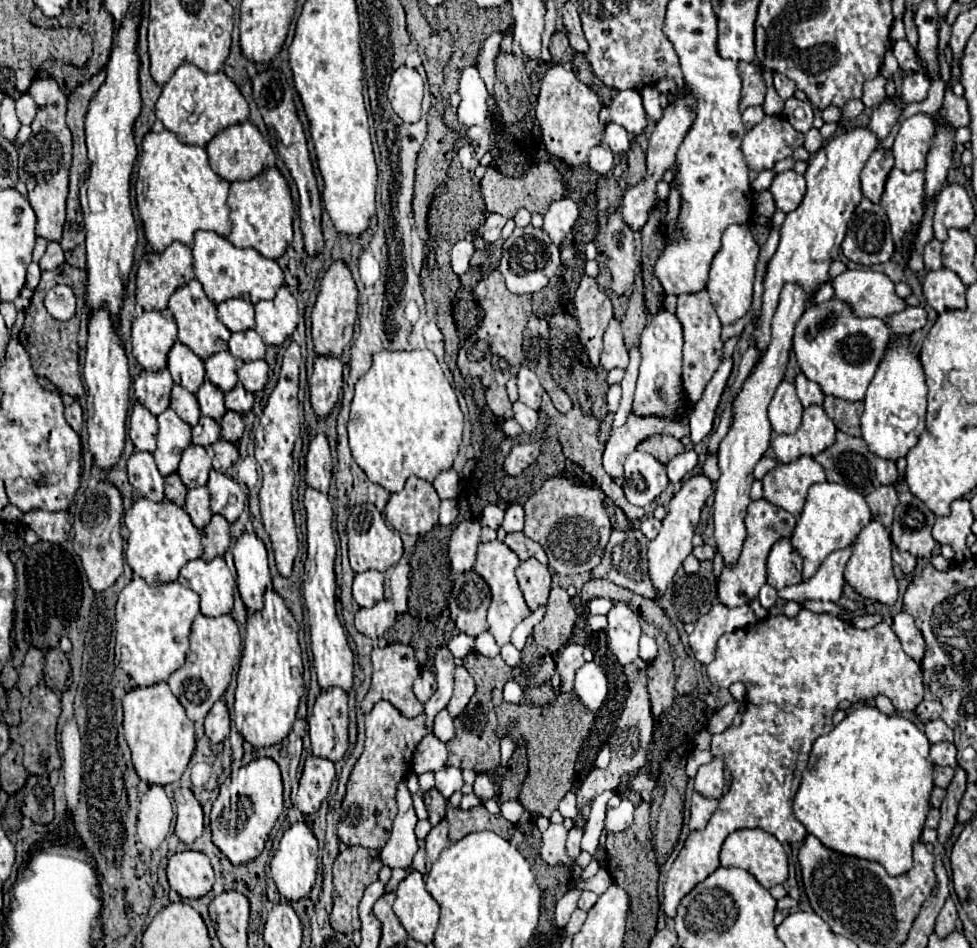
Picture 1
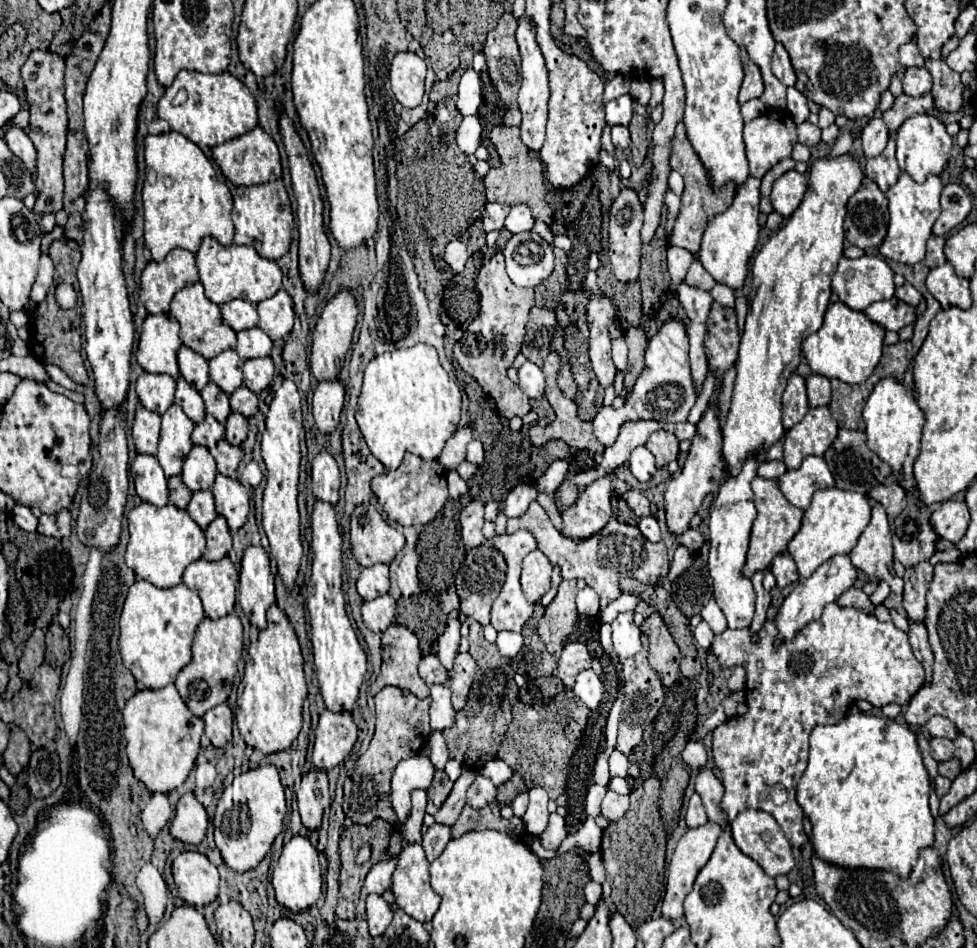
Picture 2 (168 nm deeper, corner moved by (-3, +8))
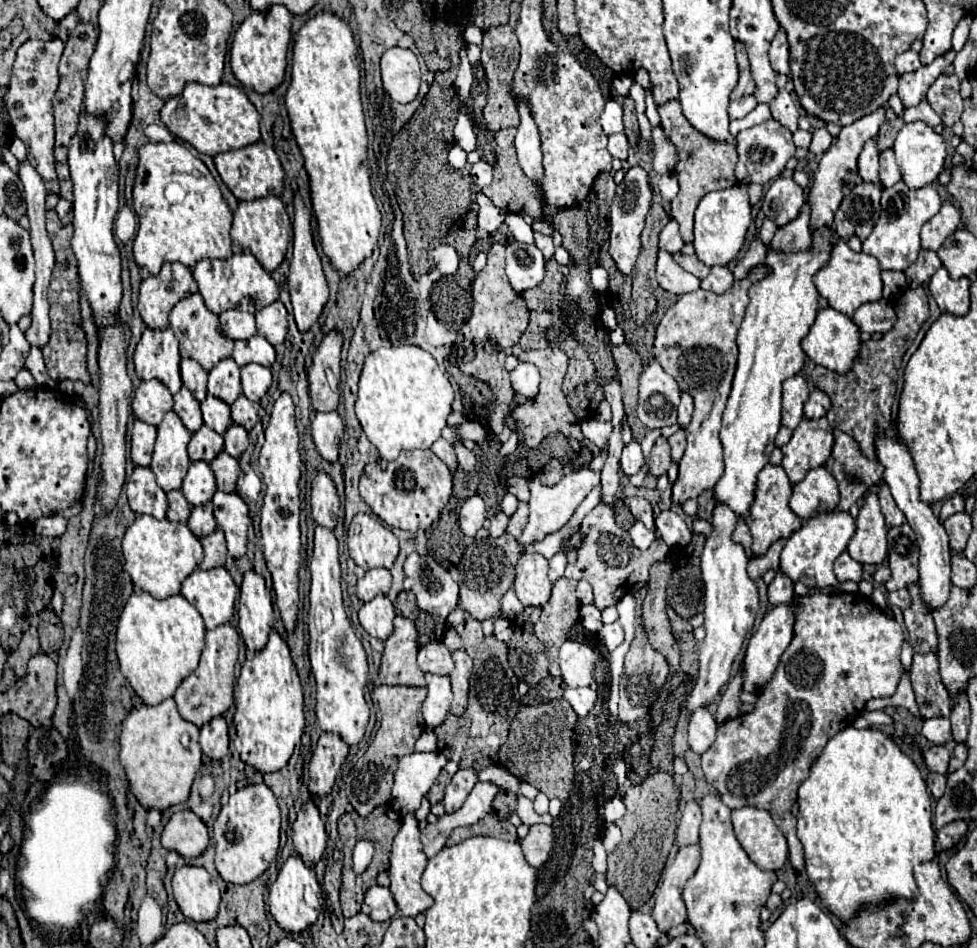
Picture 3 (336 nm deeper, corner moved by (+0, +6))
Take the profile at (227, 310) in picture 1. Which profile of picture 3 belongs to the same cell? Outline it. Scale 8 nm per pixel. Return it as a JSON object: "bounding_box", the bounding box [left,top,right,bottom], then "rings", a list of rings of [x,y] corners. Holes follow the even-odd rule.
{"bounding_box":[219,308,255,340],"rings":[[[231,308],[219,314],[219,318],[221,318],[223,334],[229,336],[231,340],[245,340],[255,334],[255,316],[245,310]]]}

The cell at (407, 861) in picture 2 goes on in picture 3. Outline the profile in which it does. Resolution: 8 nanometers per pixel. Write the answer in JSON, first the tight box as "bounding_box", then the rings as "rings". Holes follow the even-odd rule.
{"bounding_box":[389,814,433,918],"rings":[[[407,814],[403,818],[403,826],[399,830],[399,834],[395,836],[393,840],[393,848],[391,848],[391,866],[389,866],[389,890],[395,898],[395,904],[399,908],[399,912],[403,916],[411,916],[415,918],[417,914],[425,912],[427,908],[433,906],[433,898],[421,888],[421,874],[427,866],[427,856],[423,854],[423,846],[421,846],[421,840],[419,840],[419,826],[417,826],[417,820],[413,818],[413,814]]]}

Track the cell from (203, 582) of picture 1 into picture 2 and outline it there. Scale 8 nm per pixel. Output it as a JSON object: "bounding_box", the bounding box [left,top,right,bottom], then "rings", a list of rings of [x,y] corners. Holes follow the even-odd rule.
{"bounding_box":[184,558,238,620],"rings":[[[200,558],[192,562],[184,572],[184,584],[198,592],[210,620],[228,616],[234,610],[238,570],[230,558],[222,558],[218,562]]]}

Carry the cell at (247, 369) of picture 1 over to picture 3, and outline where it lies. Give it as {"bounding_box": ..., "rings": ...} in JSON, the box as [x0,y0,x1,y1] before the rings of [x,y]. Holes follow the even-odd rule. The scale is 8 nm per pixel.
{"bounding_box":[241,364,271,402],"rings":[[[245,364],[241,368],[241,386],[243,386],[243,394],[249,400],[259,402],[261,396],[271,386],[271,370],[257,364]]]}

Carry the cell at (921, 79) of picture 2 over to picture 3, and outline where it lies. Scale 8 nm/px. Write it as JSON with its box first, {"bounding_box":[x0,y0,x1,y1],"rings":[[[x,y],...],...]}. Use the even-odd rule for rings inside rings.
{"bounding_box":[899,50,955,108],"rings":[[[955,50],[945,52],[941,58],[933,60],[927,66],[921,66],[915,72],[909,74],[901,74],[899,76],[899,98],[903,102],[905,108],[909,106],[917,106],[921,100],[925,100],[925,94],[929,90],[929,86],[937,80],[939,74],[945,72],[945,68],[955,60]]]}

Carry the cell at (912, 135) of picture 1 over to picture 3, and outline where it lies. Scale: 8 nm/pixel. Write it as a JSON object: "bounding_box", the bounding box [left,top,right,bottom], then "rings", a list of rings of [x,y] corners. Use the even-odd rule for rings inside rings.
{"bounding_box":[893,122,947,190],"rings":[[[925,122],[905,124],[897,134],[893,150],[895,150],[895,158],[897,158],[897,164],[899,164],[901,174],[903,174],[903,182],[913,190],[931,184],[945,170],[945,158],[947,158],[945,138],[941,134],[937,134]]]}

